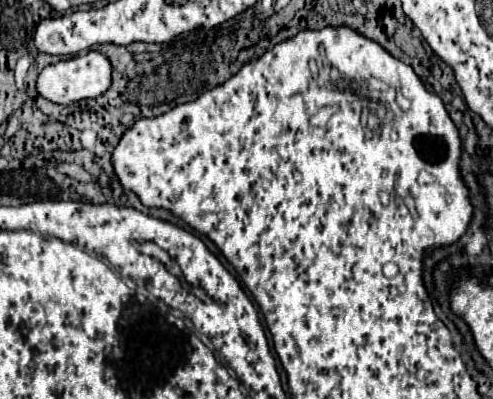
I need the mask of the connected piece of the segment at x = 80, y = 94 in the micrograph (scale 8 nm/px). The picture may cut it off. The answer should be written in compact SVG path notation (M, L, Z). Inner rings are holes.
M86 52L68 60L60 60L58 64L46 66L36 82L36 88L40 92L40 96L48 98L50 102L56 104L72 104L78 100L86 100L86 98L98 98L100 94L104 94L112 84L112 64L110 60L102 54L102 52Z

